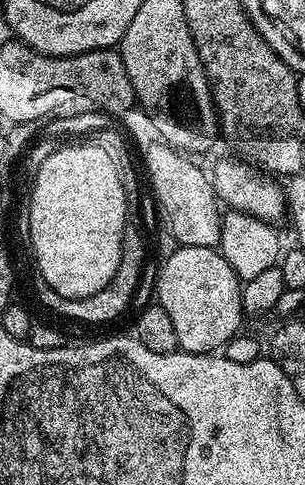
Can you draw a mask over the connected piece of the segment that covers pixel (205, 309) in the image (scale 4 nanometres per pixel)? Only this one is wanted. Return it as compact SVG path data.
M178 246L166 258L158 274L157 305L168 312L176 327L178 350L187 354L212 354L221 351L243 328L242 282L232 272L228 260L212 246Z

